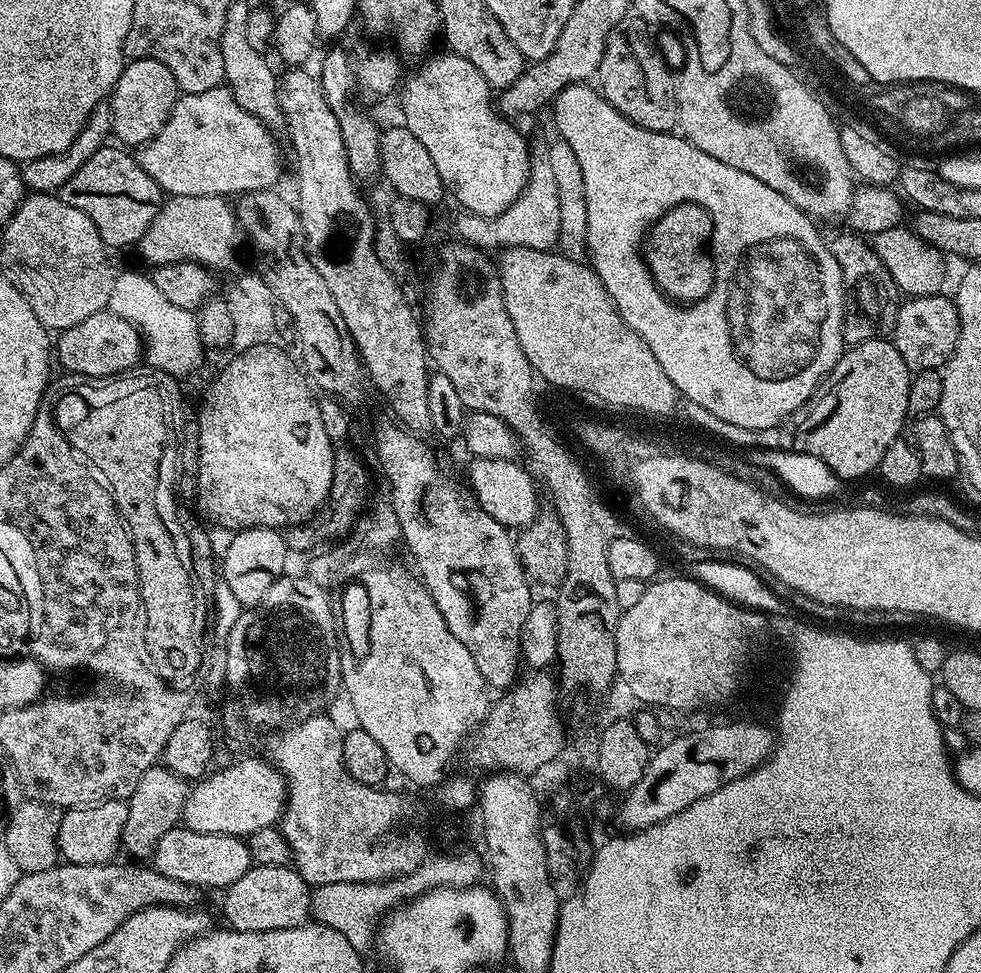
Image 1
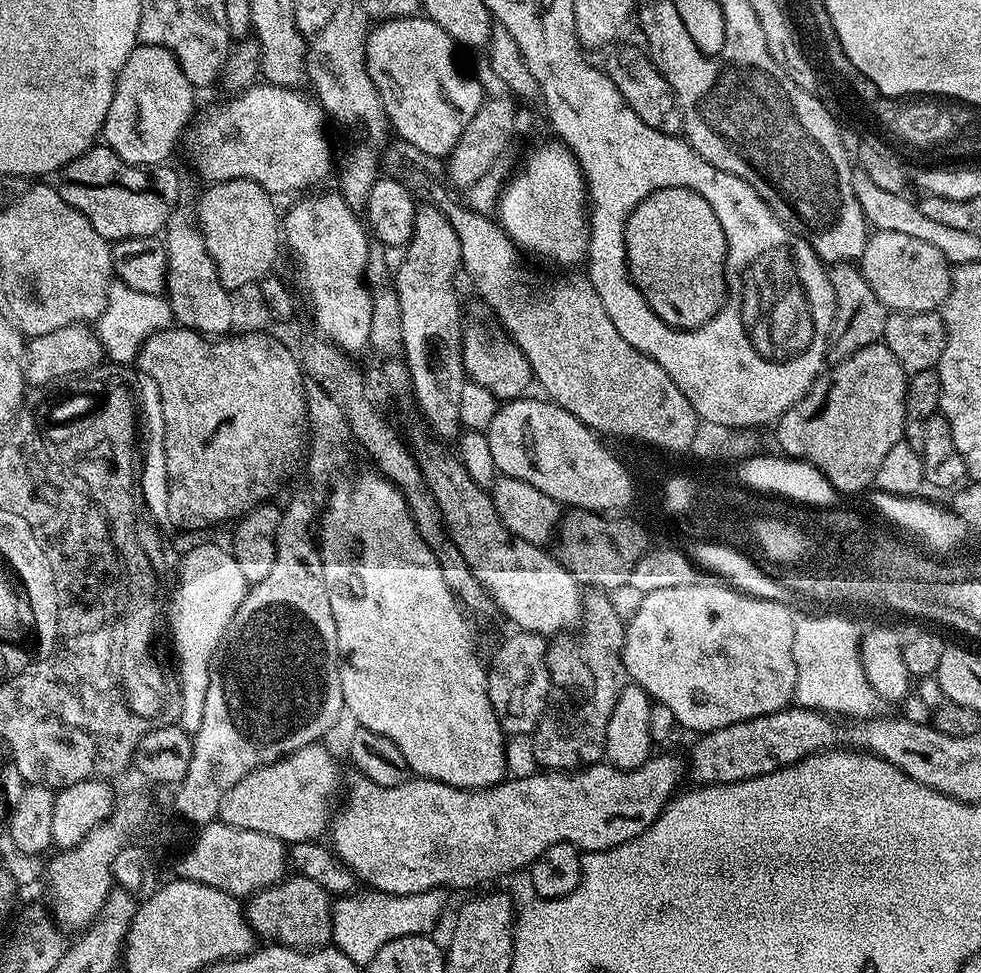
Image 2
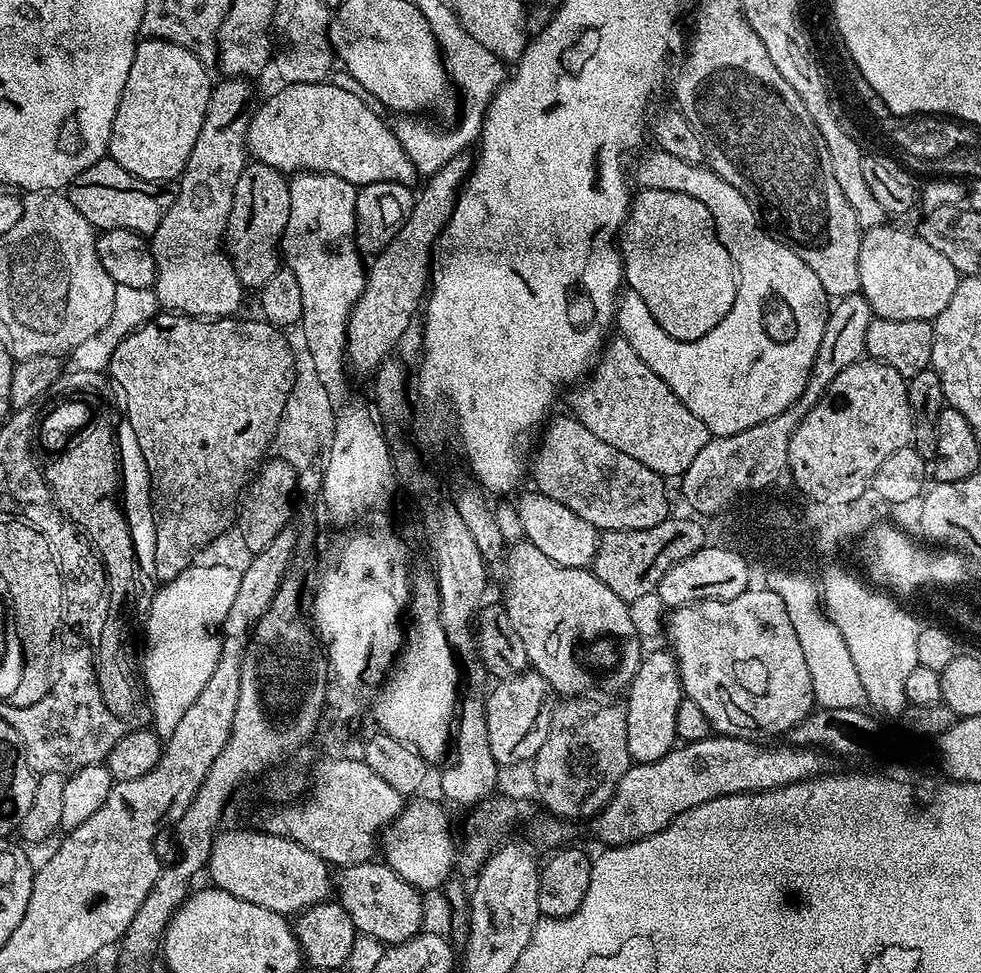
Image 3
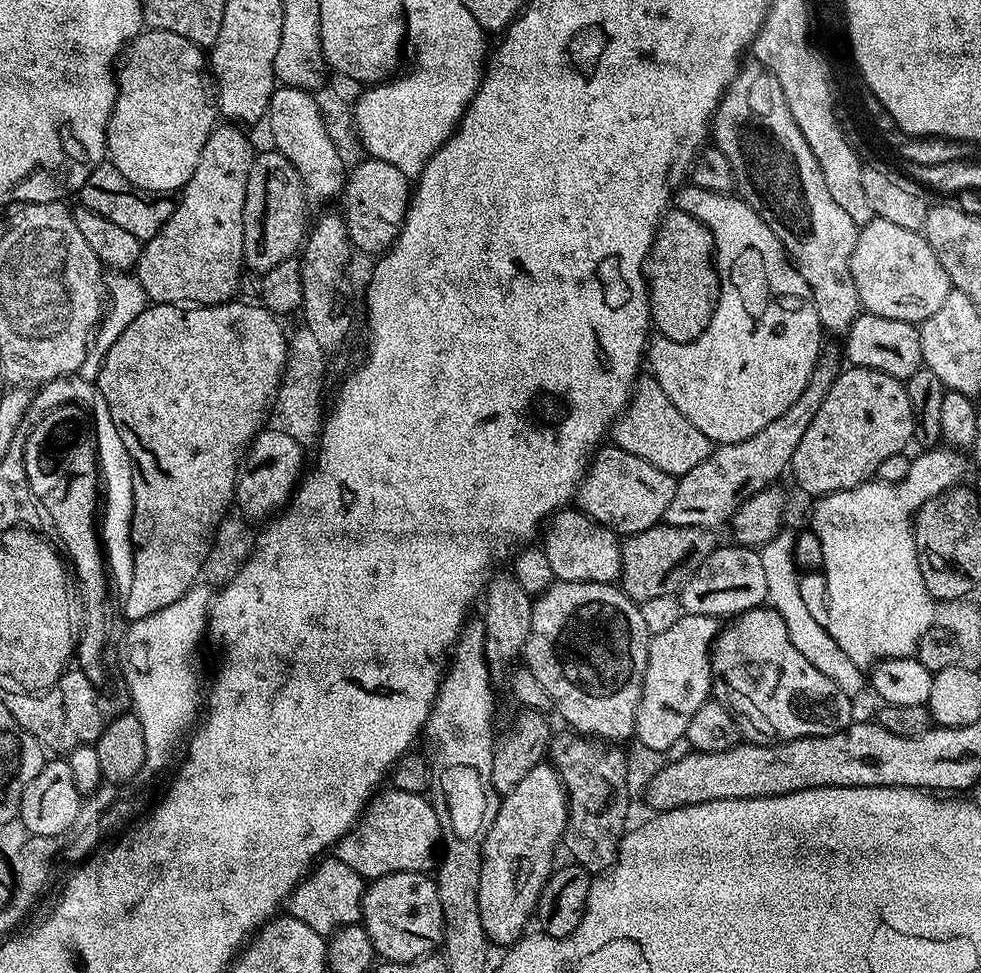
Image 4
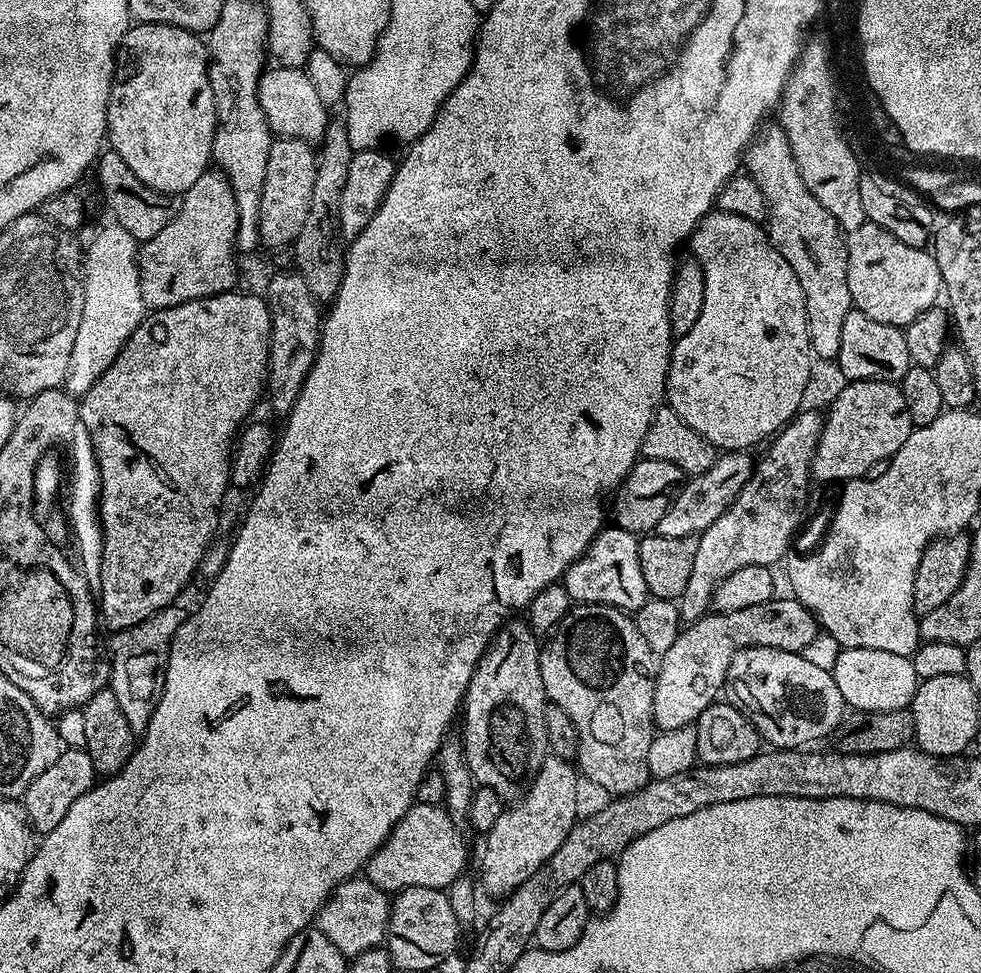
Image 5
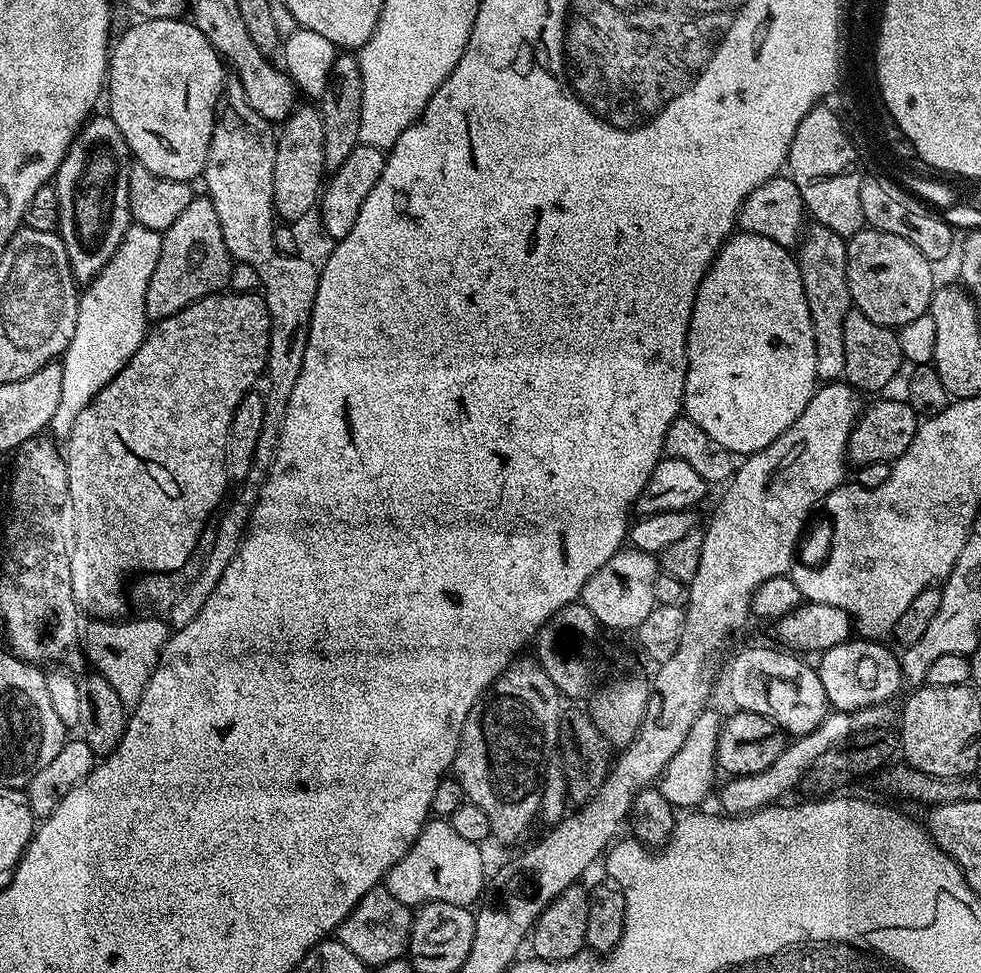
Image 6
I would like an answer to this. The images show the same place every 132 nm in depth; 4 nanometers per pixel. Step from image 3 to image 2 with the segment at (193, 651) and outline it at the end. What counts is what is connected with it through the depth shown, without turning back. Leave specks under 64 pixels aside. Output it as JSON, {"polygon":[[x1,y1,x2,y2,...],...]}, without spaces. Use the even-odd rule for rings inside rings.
{"polygon":[[196,542,187,550,188,553,184,556,184,561,180,564,180,581,176,584,176,593,172,596,172,648,176,651,176,664,180,667,178,671,178,683,180,686,180,718,179,725,189,734,194,734,198,730,198,726,202,726,202,706,206,706,206,690,210,678,214,674,214,657,217,655,220,641,224,639,226,630,230,626,230,622,234,618,234,614,238,610,238,606,242,602,242,598,246,598,248,589,250,587,246,574,242,574,242,569,239,568,238,562,232,557,231,551,227,547,219,548,216,544,208,544,209,542]]}

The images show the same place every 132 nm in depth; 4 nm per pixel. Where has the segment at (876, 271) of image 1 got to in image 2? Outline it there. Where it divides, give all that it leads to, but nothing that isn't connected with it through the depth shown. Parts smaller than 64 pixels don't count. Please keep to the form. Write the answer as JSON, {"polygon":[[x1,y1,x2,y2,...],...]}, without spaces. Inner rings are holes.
{"polygon":[[855,263,831,265,828,268,828,277,830,286,834,290,836,309,824,359,829,365,833,365,841,364,846,358,858,354,858,350,866,346,881,343,884,339,889,309,885,308,882,302,878,302,878,294,870,290,870,282,866,282,866,278,860,273]]}

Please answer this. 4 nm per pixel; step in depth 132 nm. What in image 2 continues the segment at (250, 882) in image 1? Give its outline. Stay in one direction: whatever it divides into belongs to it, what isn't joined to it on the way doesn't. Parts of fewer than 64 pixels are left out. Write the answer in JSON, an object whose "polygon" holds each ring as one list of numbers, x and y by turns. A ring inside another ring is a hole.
{"polygon":[[305,876,287,877,278,885,264,888,247,899,245,912,257,937,285,948,313,951,325,947,332,938,332,905,330,894,318,882]]}

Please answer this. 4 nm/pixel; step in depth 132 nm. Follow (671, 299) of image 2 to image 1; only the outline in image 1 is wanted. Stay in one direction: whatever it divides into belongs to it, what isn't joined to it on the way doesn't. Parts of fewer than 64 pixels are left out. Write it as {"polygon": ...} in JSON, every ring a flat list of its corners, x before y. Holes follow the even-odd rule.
{"polygon":[[682,203,670,208,662,218,649,228,642,245,644,260,668,299,677,303,696,303,713,286,715,268,712,257,706,251,712,234,712,216,694,203]]}

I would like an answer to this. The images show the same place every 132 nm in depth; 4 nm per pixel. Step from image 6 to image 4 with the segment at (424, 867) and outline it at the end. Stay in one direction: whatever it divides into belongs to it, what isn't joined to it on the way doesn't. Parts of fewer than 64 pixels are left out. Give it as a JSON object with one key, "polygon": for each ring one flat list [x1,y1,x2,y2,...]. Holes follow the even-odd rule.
{"polygon":[[394,787,384,791,377,791,368,801,363,816,340,839,338,859,368,882,395,872,431,873,441,843,438,814,432,809,431,799,424,794,410,794]]}

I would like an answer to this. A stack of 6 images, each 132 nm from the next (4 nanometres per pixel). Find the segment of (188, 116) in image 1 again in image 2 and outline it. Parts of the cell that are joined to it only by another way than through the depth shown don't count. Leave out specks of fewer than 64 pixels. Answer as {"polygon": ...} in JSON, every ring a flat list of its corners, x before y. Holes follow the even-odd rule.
{"polygon":[[257,82,252,85,252,87,247,88,245,92,237,92,235,94,229,95,227,98,228,100,224,100,221,102,220,105,217,106,217,108,208,108,205,110,204,113,197,115,195,119,191,121,190,127,187,129,186,132,186,144,188,140,188,156,190,159,192,159,192,164,194,167,197,168,198,171,201,172,202,175,205,176,205,181,208,182,219,182,222,180,249,180,250,182,258,182,258,186,262,186,263,188,266,189,267,192,271,192,273,194,279,194,279,192,296,192,299,193,301,190,299,188,304,188,307,186,307,184,312,184,315,182,315,180,324,180,327,178,328,175,331,174,333,175,334,172,334,158,332,162,332,144,330,141,328,141,328,136,326,133,324,133,324,122,326,123,326,115,324,112,324,109,320,107,320,105,317,103,315,99,311,95,308,96,303,96,303,91,294,89,294,88,279,88,278,86,274,86,273,84,269,84,267,82]]}

